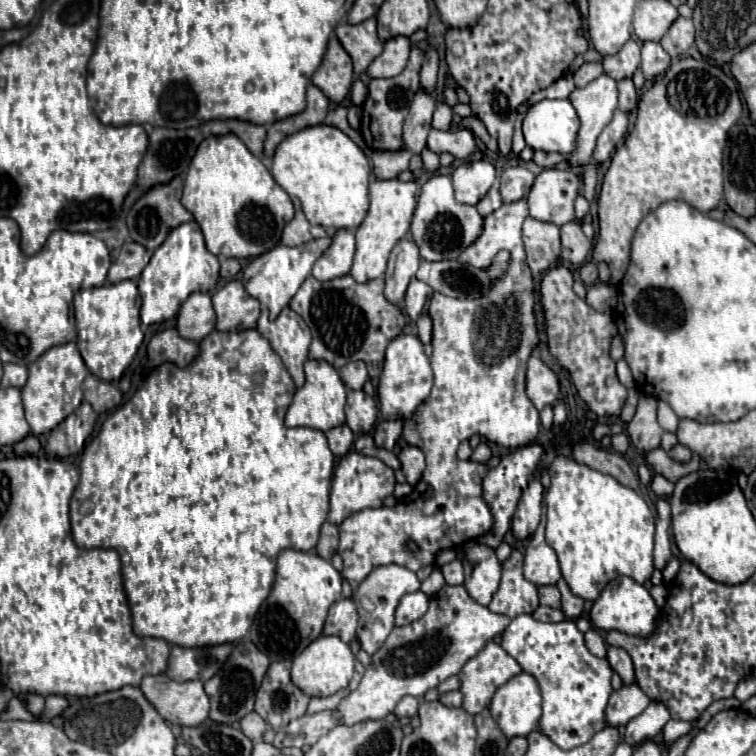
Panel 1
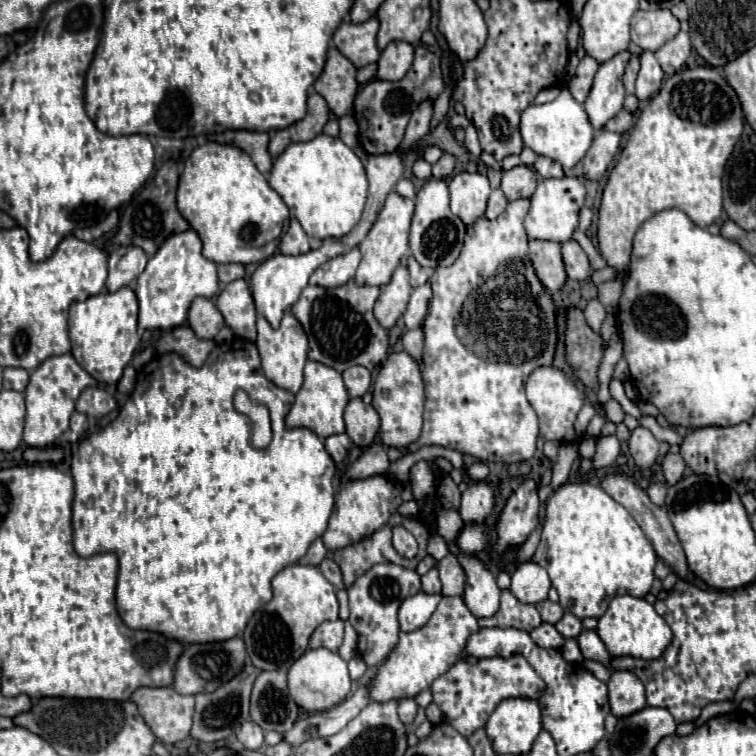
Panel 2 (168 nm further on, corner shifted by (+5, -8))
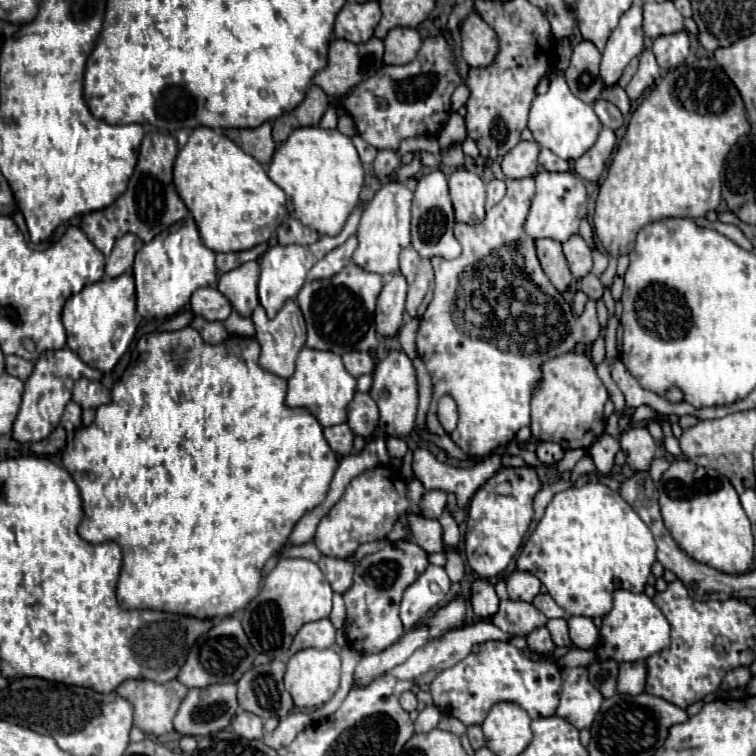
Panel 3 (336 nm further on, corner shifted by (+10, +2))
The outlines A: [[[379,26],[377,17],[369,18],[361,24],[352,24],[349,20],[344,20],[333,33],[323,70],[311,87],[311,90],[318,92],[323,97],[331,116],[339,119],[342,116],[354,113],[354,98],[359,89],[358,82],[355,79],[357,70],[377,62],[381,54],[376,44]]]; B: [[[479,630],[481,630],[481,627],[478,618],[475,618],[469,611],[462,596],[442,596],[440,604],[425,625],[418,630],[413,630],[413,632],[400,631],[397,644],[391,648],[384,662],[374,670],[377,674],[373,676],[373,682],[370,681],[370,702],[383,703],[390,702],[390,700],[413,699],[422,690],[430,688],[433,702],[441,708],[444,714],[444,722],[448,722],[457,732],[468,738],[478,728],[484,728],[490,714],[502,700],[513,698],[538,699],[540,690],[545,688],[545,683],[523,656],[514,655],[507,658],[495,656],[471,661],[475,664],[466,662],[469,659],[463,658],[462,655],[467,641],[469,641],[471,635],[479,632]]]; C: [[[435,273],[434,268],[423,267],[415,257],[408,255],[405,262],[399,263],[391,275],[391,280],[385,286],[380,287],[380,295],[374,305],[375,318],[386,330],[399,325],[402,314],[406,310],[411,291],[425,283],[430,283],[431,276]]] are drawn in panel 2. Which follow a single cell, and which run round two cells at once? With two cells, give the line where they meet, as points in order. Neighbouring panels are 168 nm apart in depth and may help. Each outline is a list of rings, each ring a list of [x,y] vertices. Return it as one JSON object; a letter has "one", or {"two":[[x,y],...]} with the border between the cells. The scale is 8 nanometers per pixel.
{"A":{"two":[[331,44],[344,57],[356,70]]},"B":{"two":[[462,658],[439,675],[430,684],[430,687]]},"C":{"two":[[405,262],[409,274],[409,283],[413,289]]}}

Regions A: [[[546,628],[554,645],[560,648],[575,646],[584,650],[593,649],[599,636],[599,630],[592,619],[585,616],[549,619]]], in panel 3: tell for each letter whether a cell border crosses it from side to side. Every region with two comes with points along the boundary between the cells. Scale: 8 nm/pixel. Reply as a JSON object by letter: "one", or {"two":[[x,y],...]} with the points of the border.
{"A":{"two":[[566,619],[569,638],[573,645]]}}

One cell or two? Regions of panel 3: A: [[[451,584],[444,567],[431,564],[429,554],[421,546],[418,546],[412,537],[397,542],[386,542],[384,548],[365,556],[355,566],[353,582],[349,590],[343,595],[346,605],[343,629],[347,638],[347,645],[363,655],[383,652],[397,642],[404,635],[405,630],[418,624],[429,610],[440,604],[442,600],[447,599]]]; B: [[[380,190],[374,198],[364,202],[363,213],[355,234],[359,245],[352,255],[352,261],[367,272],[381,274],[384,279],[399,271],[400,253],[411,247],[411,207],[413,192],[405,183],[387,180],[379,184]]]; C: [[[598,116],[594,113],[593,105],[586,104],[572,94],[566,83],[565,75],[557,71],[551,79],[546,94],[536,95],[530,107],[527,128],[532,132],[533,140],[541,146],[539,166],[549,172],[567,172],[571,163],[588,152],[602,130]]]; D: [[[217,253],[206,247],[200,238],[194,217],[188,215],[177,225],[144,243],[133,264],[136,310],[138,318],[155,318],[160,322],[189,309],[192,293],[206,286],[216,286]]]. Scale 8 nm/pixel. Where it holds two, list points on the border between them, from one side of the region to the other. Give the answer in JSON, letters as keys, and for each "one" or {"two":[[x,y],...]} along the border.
{"A":{"two":[[430,563],[401,595],[398,614],[399,620],[405,629]]},"B":"one","C":{"two":[[541,147],[547,147],[560,157],[571,162]]},"D":"one"}

